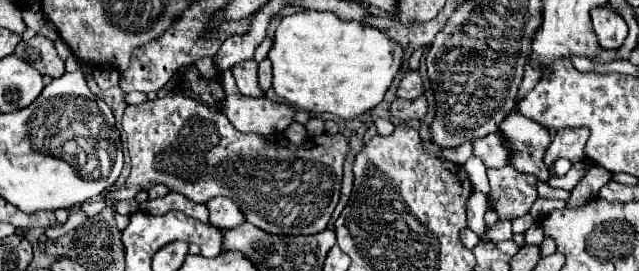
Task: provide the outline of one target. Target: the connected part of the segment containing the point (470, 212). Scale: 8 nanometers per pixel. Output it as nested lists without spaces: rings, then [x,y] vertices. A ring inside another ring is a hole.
[[[473,191],[469,195],[469,201],[467,201],[467,227],[473,229],[475,233],[481,233],[485,229],[483,215],[487,211],[487,205],[489,205],[489,201],[483,193]]]

